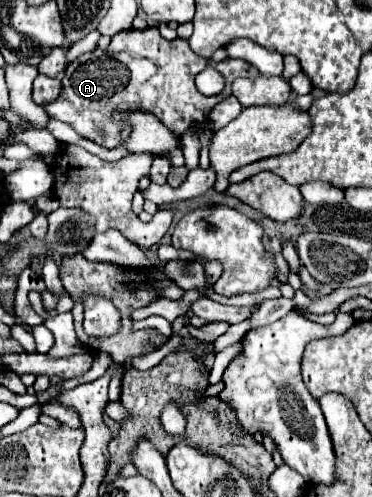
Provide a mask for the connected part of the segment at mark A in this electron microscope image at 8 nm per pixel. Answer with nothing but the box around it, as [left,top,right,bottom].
[43,26,259,148]

